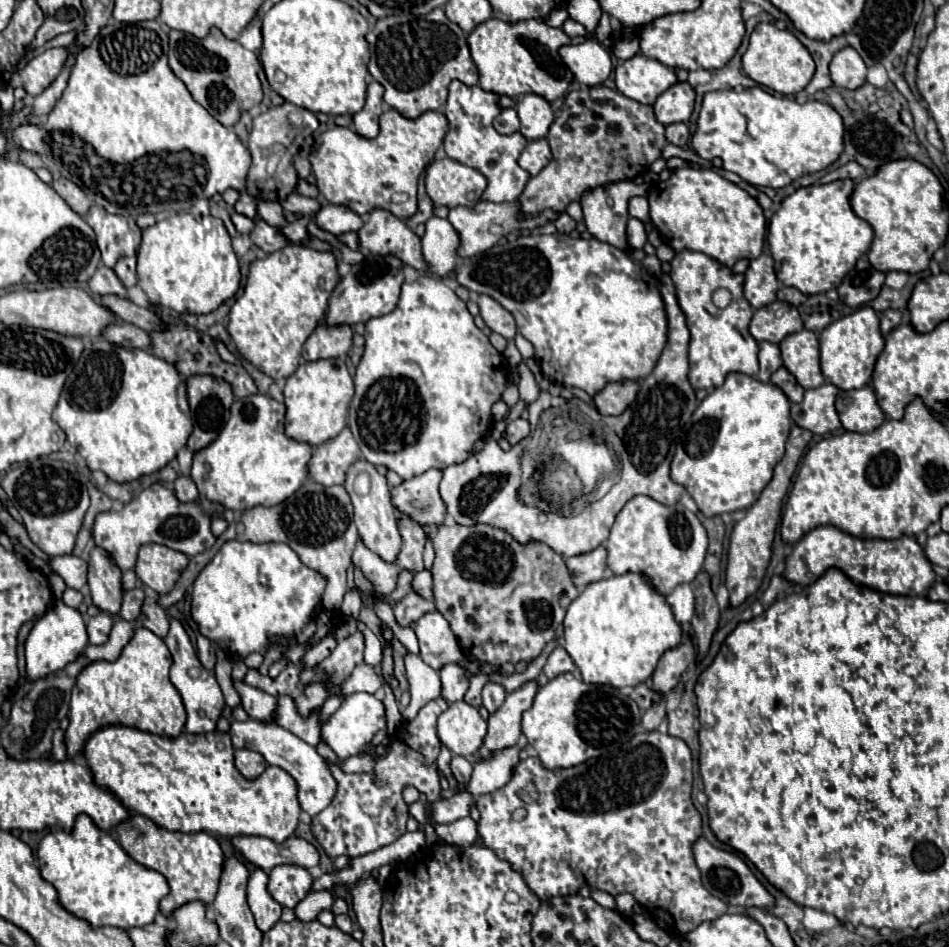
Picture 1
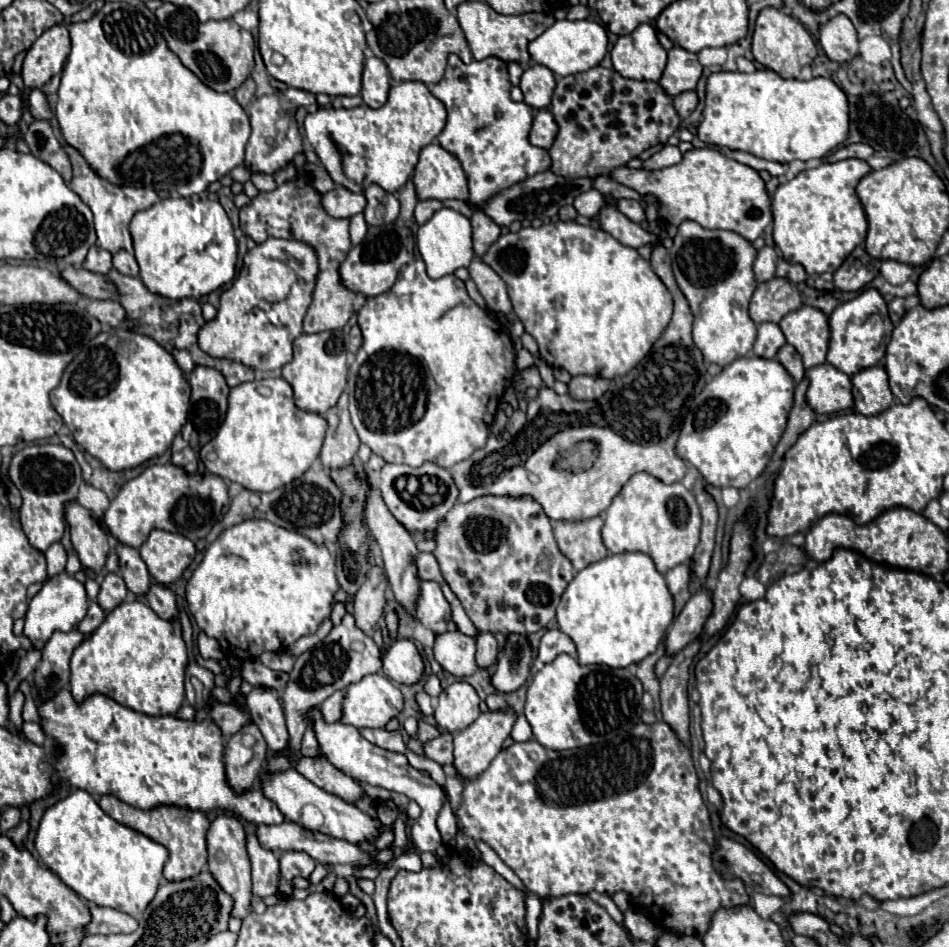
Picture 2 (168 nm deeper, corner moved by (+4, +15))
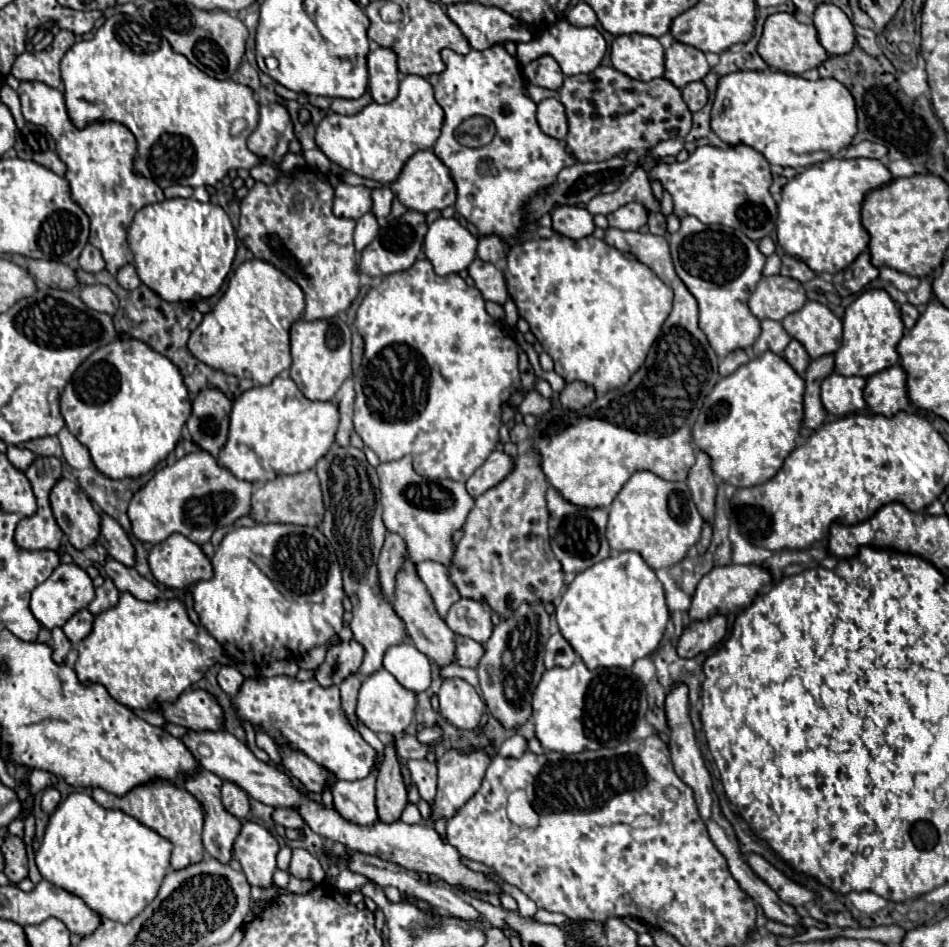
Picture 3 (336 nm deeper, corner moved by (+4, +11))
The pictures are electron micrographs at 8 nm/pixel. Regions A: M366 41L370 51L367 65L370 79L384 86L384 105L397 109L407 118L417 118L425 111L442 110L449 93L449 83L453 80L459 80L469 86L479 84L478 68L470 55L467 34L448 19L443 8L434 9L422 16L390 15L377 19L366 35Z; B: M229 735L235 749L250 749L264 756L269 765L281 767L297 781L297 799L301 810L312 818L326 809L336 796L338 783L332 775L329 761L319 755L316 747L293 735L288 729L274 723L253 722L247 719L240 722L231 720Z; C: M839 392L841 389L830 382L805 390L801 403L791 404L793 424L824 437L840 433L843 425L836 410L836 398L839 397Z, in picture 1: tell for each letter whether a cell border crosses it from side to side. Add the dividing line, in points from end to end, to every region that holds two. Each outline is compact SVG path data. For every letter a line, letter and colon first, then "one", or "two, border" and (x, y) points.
A: one
B: one
C: one

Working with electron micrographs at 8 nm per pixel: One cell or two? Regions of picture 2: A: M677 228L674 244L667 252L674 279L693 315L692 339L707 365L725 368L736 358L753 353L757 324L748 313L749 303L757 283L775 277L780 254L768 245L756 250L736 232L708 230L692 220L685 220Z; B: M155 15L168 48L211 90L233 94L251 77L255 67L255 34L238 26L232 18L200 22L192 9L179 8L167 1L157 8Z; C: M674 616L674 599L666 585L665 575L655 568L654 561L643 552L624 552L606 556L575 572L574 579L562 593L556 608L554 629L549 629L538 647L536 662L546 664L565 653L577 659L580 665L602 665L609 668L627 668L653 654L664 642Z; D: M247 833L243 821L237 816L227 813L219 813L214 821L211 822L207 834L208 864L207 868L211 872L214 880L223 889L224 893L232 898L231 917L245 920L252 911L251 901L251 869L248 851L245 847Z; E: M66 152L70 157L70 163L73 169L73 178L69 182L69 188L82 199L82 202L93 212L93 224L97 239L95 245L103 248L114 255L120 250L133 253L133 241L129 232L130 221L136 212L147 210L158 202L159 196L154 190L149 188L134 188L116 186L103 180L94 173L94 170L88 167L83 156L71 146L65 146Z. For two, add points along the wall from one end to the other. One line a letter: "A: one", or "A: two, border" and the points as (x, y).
A: two, border (757, 250), (752, 262), (753, 276), (756, 283)
B: one
C: two, border (555, 626), (563, 631), (575, 645), (577, 658)
D: one
E: one

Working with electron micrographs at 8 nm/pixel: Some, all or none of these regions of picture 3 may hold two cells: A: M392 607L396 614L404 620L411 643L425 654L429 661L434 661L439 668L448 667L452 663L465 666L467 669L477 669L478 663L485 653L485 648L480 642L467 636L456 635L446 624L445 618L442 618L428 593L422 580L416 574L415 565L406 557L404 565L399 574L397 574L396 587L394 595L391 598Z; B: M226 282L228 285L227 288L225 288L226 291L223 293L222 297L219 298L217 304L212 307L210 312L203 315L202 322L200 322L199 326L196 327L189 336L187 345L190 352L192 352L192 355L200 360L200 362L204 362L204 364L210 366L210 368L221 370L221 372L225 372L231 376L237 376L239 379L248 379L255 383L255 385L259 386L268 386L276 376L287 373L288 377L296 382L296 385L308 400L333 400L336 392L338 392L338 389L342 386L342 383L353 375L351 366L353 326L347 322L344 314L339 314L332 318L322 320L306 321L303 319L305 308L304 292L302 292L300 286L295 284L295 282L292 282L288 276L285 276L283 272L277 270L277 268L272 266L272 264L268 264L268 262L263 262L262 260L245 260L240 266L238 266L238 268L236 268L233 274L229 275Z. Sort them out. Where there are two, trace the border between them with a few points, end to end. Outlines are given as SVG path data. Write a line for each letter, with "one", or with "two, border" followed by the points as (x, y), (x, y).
A: two, border (456, 635), (454, 638), (455, 662)
B: two, border (302, 319), (294, 321), (288, 331), (291, 364), (287, 372)

